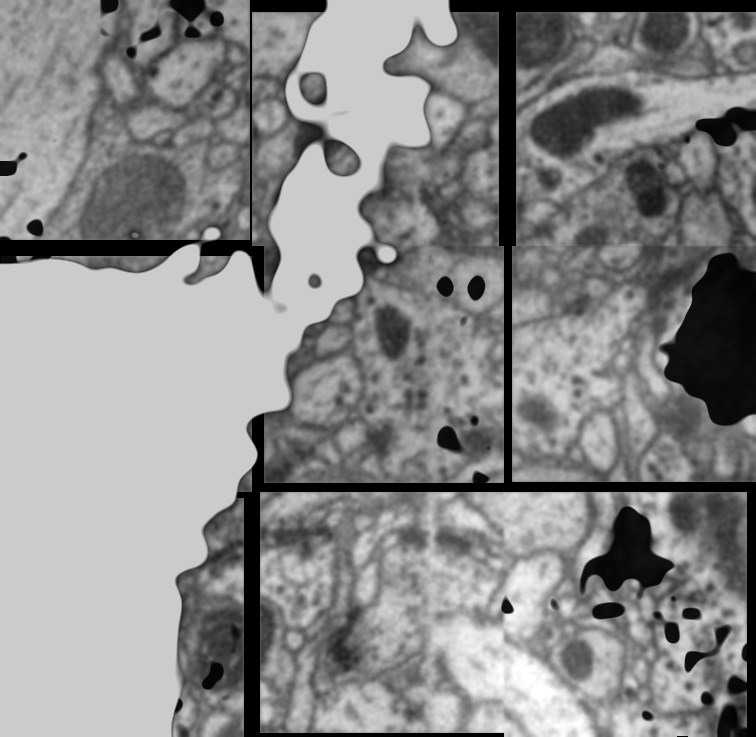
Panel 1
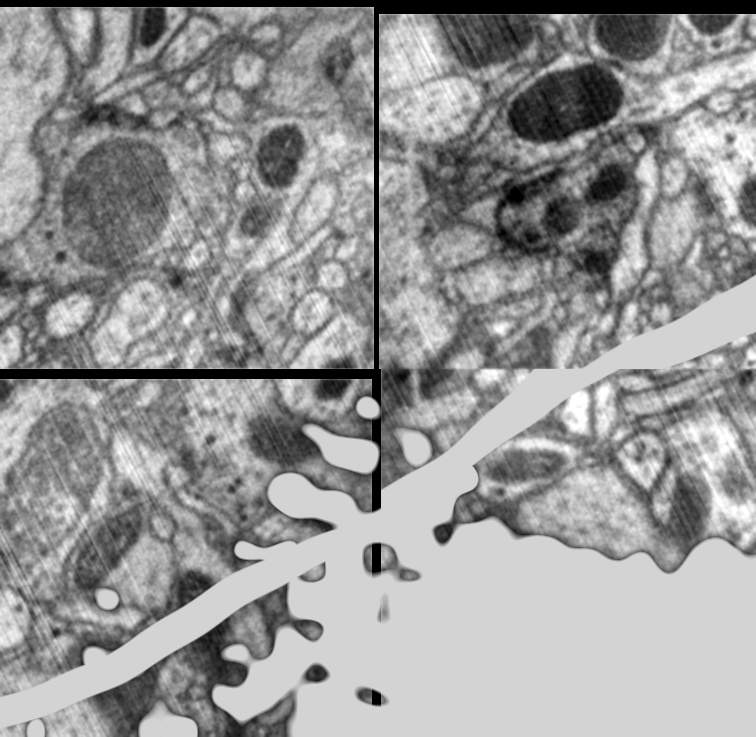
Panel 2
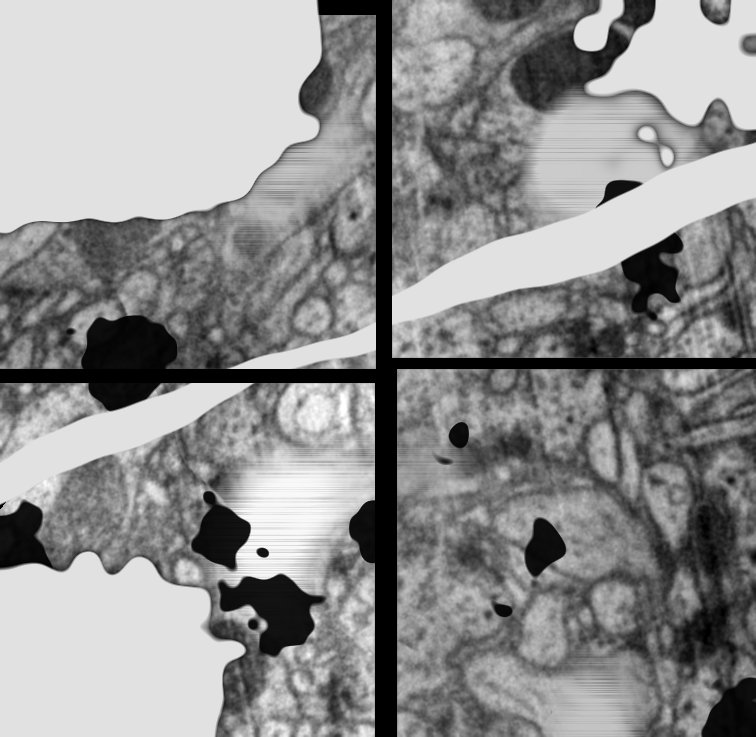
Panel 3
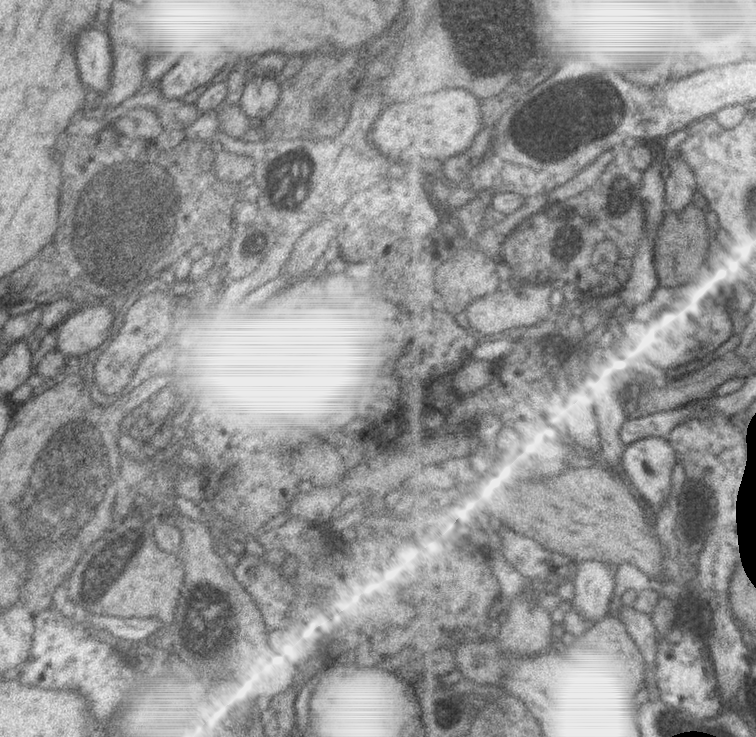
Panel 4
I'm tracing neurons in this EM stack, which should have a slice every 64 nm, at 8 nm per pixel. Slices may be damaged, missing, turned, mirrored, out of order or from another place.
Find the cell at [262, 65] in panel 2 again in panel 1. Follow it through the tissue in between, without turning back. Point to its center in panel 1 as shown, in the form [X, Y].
[270, 116]

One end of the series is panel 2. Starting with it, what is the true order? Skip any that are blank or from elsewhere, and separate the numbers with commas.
2, 4, 3, 1

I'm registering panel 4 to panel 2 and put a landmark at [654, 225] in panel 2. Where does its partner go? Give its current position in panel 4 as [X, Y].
[661, 245]

